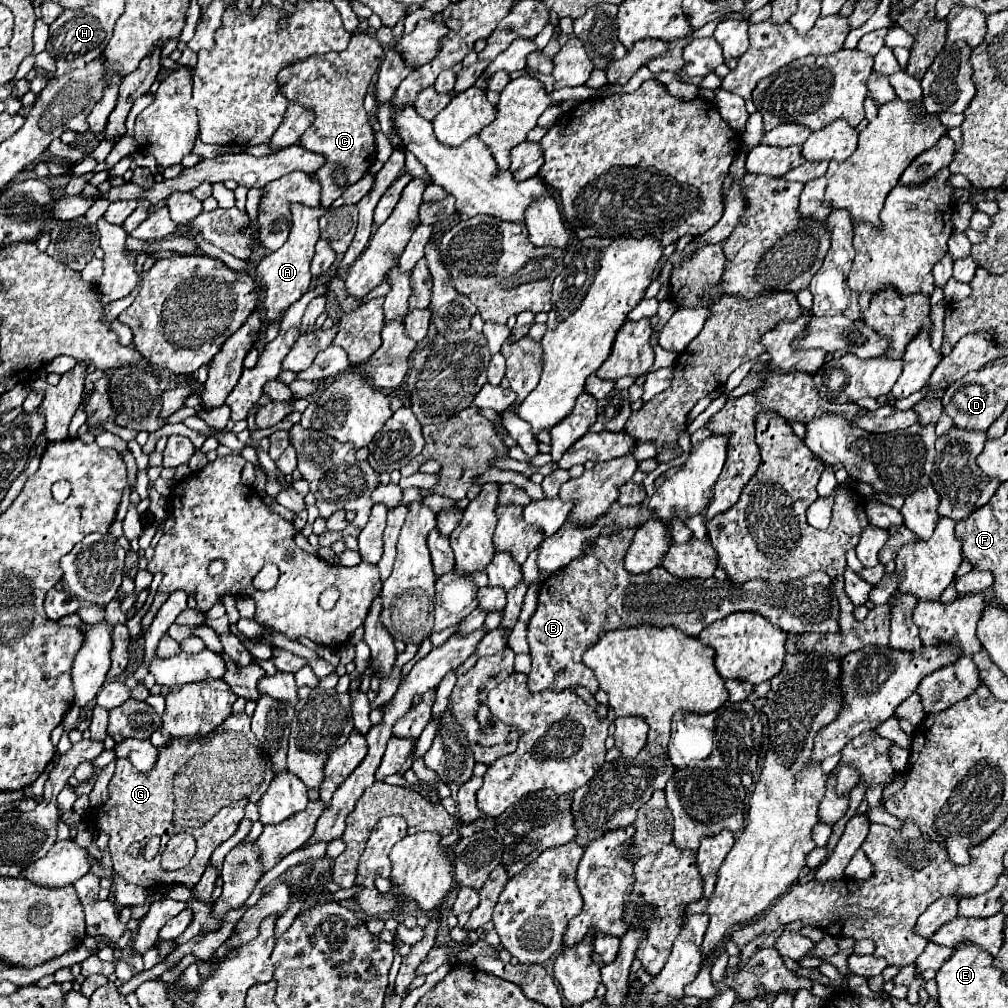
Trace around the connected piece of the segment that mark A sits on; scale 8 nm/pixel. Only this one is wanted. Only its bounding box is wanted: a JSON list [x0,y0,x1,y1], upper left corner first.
[257,205,325,323]

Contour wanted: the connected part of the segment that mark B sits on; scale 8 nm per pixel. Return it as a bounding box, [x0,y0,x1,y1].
[527,527,839,695]

